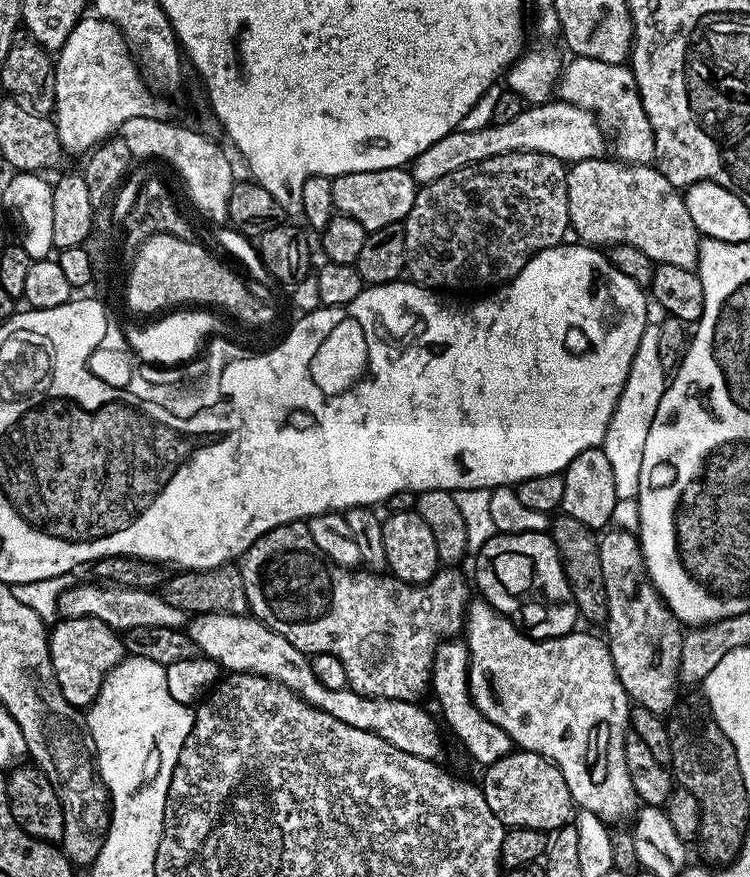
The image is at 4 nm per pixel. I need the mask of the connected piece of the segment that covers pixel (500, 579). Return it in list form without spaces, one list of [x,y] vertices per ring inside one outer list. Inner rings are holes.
[[[548,532],[497,534],[475,557],[479,595],[534,640],[567,636],[577,627],[574,594],[556,543]]]

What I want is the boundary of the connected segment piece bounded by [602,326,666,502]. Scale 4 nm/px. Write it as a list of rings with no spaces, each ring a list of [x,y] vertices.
[[[645,327],[638,350],[634,354],[634,362],[630,366],[630,374],[626,378],[626,386],[614,406],[614,414],[604,435],[602,447],[611,468],[614,469],[614,494],[620,502],[635,501],[640,495],[642,449],[646,446],[650,422],[654,422],[654,414],[658,414],[658,402],[662,402],[666,387],[666,369],[662,358],[658,358],[659,333],[659,327]]]

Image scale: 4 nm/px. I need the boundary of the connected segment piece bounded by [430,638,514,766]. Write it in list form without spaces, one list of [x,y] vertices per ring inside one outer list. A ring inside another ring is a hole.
[[[452,638],[441,643],[436,649],[436,660],[432,664],[431,691],[436,691],[436,700],[440,703],[439,715],[444,715],[443,723],[452,727],[454,735],[460,739],[460,744],[477,760],[481,766],[487,766],[498,762],[498,758],[508,755],[513,751],[514,745],[506,730],[502,730],[490,718],[486,718],[477,710],[468,693],[468,649],[465,641],[460,638]]]

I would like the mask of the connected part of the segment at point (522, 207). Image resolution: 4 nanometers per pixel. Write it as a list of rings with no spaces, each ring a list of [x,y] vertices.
[[[507,152],[494,158],[486,158],[477,164],[467,164],[465,168],[454,170],[454,174],[446,174],[434,182],[423,185],[414,198],[414,206],[410,206],[410,214],[402,221],[404,241],[406,242],[406,276],[413,284],[421,288],[437,290],[436,288],[488,288],[503,286],[514,279],[530,262],[532,256],[537,256],[542,250],[553,248],[555,244],[565,239],[564,231],[569,231],[568,223],[568,168],[560,161],[559,155],[547,156],[537,152]]]

